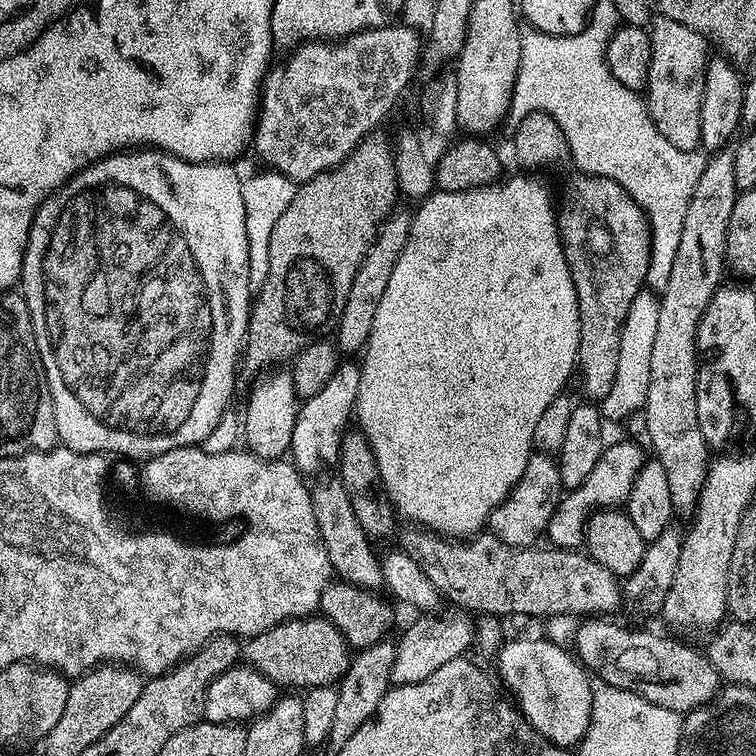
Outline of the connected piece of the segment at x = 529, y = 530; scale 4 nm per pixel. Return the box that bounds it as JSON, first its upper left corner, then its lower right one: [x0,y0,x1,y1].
[487,454,562,548]

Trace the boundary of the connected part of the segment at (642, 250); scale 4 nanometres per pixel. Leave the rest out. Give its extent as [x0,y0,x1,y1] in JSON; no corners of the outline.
[558,174,652,402]

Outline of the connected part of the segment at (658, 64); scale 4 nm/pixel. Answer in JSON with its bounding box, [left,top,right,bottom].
[646,16,710,152]

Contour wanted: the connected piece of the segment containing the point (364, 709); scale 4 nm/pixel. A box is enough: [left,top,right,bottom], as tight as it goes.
[327,638,396,753]

